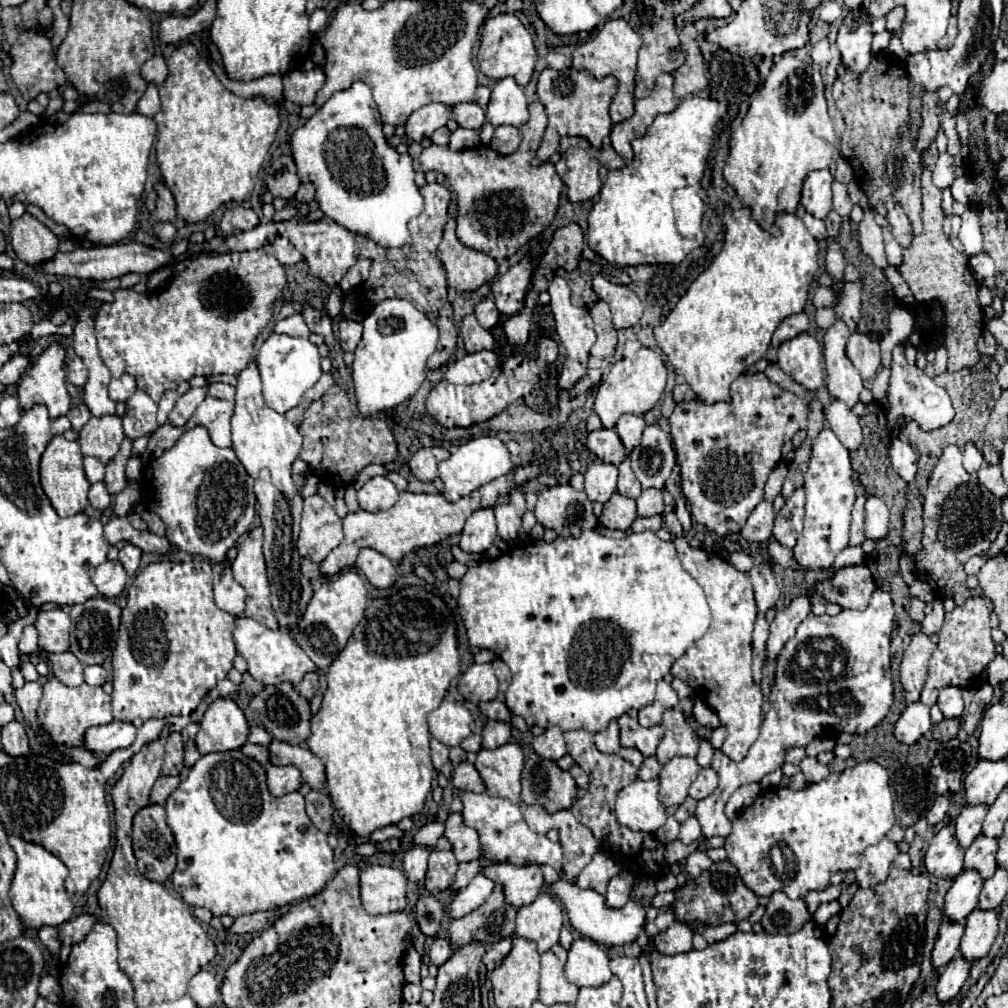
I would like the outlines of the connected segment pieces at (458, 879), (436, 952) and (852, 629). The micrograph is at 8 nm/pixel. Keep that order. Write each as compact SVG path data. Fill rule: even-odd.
M479 858L479 860L475 860L475 862L467 862L467 864L459 864L459 870L457 870L457 874L455 874L455 882L453 882L453 886L451 886L451 892L459 892L459 890L463 890L473 878L475 878L475 874L477 872L481 872L481 868L485 868L485 866L489 866L491 862L487 860L487 858Z
M435 938L433 946L431 946L431 950L429 950L431 964L437 964L437 966L441 966L443 962L447 962L447 960L449 960L449 956L451 956L451 954L453 954L453 948L451 948L451 944L449 944L447 940L443 940L443 938Z
M875 590L871 604L867 610L843 610L839 616L815 616L809 614L799 626L797 634L789 638L777 658L777 678L775 678L775 688L771 690L769 702L771 708L761 724L761 734L755 740L755 744L749 748L749 754L741 762L729 760L721 750L715 752L711 768L719 776L719 786L717 790L699 800L695 816L701 824L703 834L709 836L721 836L725 838L731 832L731 822L725 818L723 808L729 796L743 784L749 782L759 782L765 774L777 770L783 766L783 756L797 746L807 746L809 740L815 736L825 736L825 738L837 738L841 732L849 734L865 734L873 726L877 726L889 712L893 704L893 678L891 678L891 652L889 652L889 640L891 640L891 630L893 630L893 602L885 590ZM815 656L821 656L821 668L815 664Z

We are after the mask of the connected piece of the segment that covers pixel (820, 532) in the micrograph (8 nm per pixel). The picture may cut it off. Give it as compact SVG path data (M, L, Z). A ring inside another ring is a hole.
M823 428L813 442L809 470L805 474L805 518L799 542L793 548L793 558L803 572L831 568L835 556L849 544L851 508L855 504L855 480L849 460L849 450L839 442L833 430Z

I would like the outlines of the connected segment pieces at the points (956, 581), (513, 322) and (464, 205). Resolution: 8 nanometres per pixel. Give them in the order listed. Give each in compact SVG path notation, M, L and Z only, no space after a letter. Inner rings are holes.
M947 446L939 456L923 502L923 548L913 558L917 578L927 582L937 596L953 598L957 606L963 606L971 596L965 584L967 574L963 572L963 564L971 556L983 554L1003 526L999 498L981 482L971 482L971 474L961 464L961 456L963 452L957 446Z
M525 308L515 314L515 316L509 316L509 320L505 322L505 334L509 338L511 344L525 344L527 342L527 336L529 336L529 328L531 328L531 312L533 308Z
M533 102L529 104L529 120L521 126L521 146L513 154L501 156L495 150L485 150L489 146L483 144L461 152L451 152L447 146L431 144L417 160L413 160L417 172L441 172L457 192L457 236L465 246L481 250L495 260L507 258L549 226L559 206L563 180L557 176L551 160L541 166L531 166L545 128L545 108L541 102Z

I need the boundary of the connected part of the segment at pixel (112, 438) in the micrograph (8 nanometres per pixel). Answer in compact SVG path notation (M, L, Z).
M119 416L91 418L79 432L79 446L85 456L95 456L103 464L111 462L123 442L123 426Z

